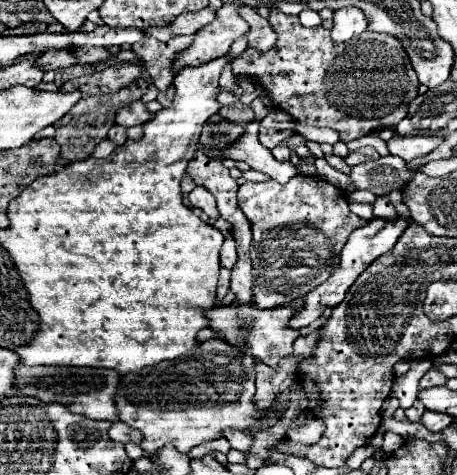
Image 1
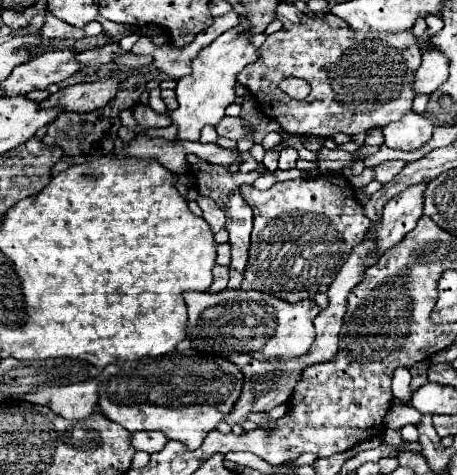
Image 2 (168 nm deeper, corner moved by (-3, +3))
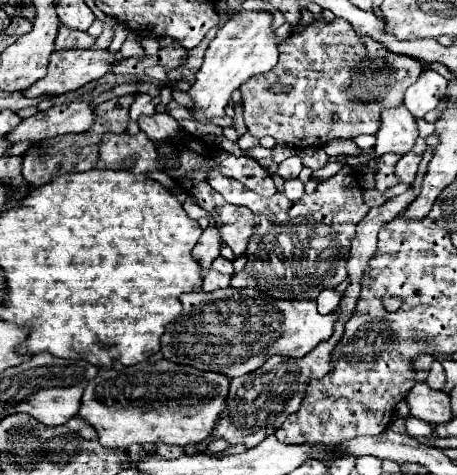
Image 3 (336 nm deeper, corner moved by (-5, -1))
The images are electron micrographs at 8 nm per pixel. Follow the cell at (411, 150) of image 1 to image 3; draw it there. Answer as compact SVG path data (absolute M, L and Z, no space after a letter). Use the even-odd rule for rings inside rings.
M405 106L381 110L381 128L377 130L375 156L395 152L407 154L417 140L417 124Z

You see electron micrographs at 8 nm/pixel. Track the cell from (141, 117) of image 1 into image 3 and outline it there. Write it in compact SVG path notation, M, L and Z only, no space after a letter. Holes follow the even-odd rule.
M159 112L155 116L141 116L137 122L141 132L145 132L149 140L167 140L179 130L179 124L173 116Z

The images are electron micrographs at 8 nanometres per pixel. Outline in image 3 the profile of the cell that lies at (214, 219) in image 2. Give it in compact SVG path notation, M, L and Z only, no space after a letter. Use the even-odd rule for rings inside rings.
M215 226L205 228L199 242L197 242L197 246L193 248L193 258L197 258L197 262L201 262L203 274L211 270L211 264L219 256L219 250L221 250L219 228L215 228Z

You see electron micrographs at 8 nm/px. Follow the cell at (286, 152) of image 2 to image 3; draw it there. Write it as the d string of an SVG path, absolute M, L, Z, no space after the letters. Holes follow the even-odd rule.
M293 156L293 158L283 160L283 162L279 164L279 168L277 168L277 172L275 172L275 174L277 174L277 176L281 176L283 180L293 180L293 178L297 178L297 176L299 176L301 168L303 168L301 158L299 158L299 156Z

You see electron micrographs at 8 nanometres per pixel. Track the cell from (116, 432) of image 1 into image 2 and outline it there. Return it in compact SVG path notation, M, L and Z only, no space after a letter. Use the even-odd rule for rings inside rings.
M141 430L141 432L135 432L131 434L131 446L135 450L145 450L149 454L153 452L159 452L167 442L167 436L163 432L153 432L153 430Z

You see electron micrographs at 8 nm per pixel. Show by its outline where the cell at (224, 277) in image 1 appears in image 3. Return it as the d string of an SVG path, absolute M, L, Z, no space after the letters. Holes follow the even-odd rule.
M209 270L205 276L203 276L203 284L201 284L201 290L203 292L213 292L217 288L227 288L229 286L229 278L227 274L221 274L217 270Z

